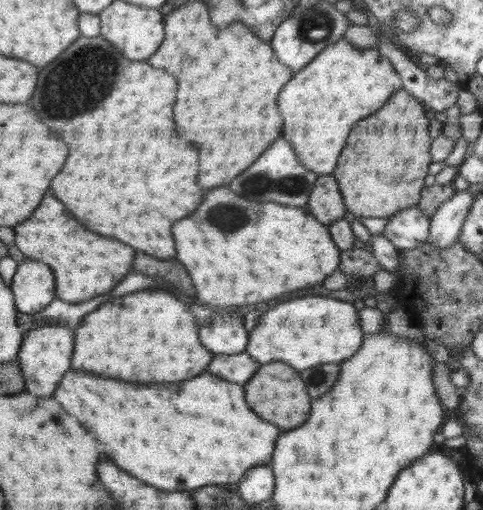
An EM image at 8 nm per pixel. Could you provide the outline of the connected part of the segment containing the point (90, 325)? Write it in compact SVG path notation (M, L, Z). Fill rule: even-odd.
M136 291L114 297L86 314L74 330L72 370L92 371L132 383L188 381L200 375L215 353L198 341L196 317L166 291Z

